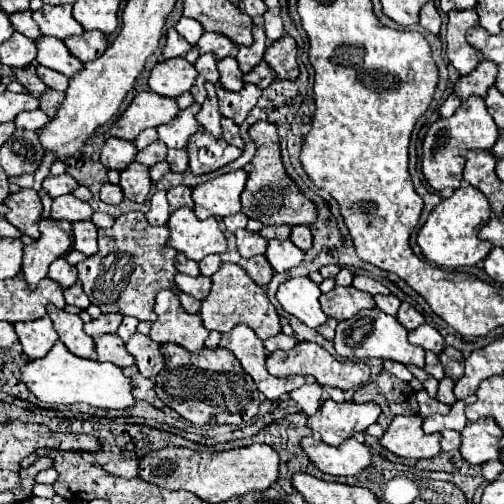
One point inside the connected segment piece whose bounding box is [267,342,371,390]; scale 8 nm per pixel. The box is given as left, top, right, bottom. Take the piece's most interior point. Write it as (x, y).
(307, 357)

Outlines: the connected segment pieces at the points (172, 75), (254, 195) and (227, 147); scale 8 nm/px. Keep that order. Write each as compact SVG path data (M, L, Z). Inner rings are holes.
M171 58L159 62L151 70L149 88L161 96L177 98L183 92L191 90L195 78L197 78L197 70L191 62L187 62L185 58Z
M261 120L249 128L249 134L257 142L257 152L253 156L253 168L249 170L245 190L241 194L243 214L255 220L261 220L263 224L287 224L287 226L307 224L311 226L317 220L317 210L315 210L317 206L303 196L295 180L283 168L281 148L279 148L279 126L273 122Z
M197 132L191 136L187 144L189 152L189 170L195 174L213 172L241 156L241 148L225 142L223 138L215 138L209 132Z

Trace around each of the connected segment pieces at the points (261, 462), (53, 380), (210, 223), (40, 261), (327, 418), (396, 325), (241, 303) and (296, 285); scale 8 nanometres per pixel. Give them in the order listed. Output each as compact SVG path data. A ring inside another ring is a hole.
M251 444L245 448L233 448L225 452L195 452L189 448L175 448L167 446L155 452L149 452L139 462L139 478L151 482L159 488L169 490L187 490L197 494L207 502L225 502L231 496L243 496L247 492L265 492L279 480L279 454L267 444Z
M57 342L47 356L29 362L23 368L21 380L27 384L27 388L43 402L47 404L73 404L73 402L85 402L95 408L115 408L123 410L127 406L133 406L137 400L133 396L133 382L123 372L123 368L107 362L97 360L85 360L75 354L71 354L63 342Z
M179 208L167 222L171 230L169 246L187 254L191 260L203 260L209 254L221 254L227 250L227 238L219 230L215 218L199 220L193 208Z
M39 220L41 238L33 244L25 246L21 276L29 284L29 288L37 288L37 284L47 276L49 264L61 256L65 256L73 246L73 232L69 222L61 220Z
M325 400L323 406L307 418L307 426L317 434L323 442L331 446L339 446L353 434L365 430L373 422L377 422L379 406L377 404L355 404L343 402L337 404L333 400Z
M379 308L373 310L363 310L351 320L343 320L337 328L337 336L333 340L333 346L339 356L343 358L381 358L381 360L395 360L405 366L415 364L417 368L425 366L425 350L419 346L413 346L407 340L407 330L405 326L395 318L385 314Z
M221 264L219 272L215 272L213 276L213 286L211 292L207 294L207 298L201 302L201 320L203 326L207 330L219 330L219 332L229 332L239 324L245 324L249 328L255 330L255 334L261 340L267 340L271 336L281 334L281 322L279 322L279 314L275 310L275 306L269 302L267 292L257 286L251 276L247 276L247 272L239 266L239 264Z
M291 278L283 282L277 290L277 300L285 312L297 316L311 328L319 328L327 322L327 316L321 310L319 296L323 292L311 278Z

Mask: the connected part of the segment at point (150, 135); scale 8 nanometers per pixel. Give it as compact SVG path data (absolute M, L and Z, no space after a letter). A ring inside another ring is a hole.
M151 128L151 130L143 130L137 138L135 138L135 146L141 150L143 146L149 146L151 142L155 142L157 140L157 130L155 128Z

